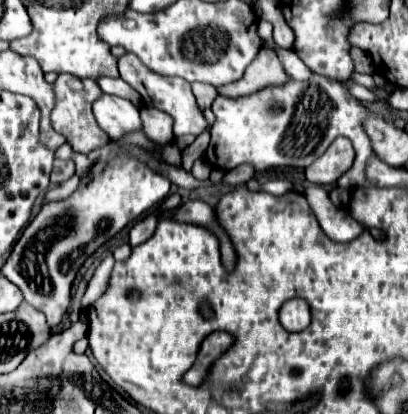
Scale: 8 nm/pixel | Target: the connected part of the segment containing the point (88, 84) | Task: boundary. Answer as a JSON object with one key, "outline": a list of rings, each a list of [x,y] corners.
{"outline":[[[60,74],[58,80],[52,84],[52,88],[56,94],[56,106],[52,110],[52,128],[66,138],[72,150],[88,154],[96,148],[106,146],[110,142],[110,136],[98,126],[92,114],[94,100],[98,100],[98,96],[104,94],[102,90],[98,90],[98,82],[94,78],[76,78],[72,74]]]}

